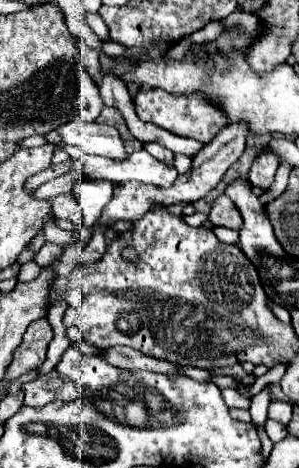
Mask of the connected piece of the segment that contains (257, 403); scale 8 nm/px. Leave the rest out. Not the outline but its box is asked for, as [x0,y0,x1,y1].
[251,387,269,425]

